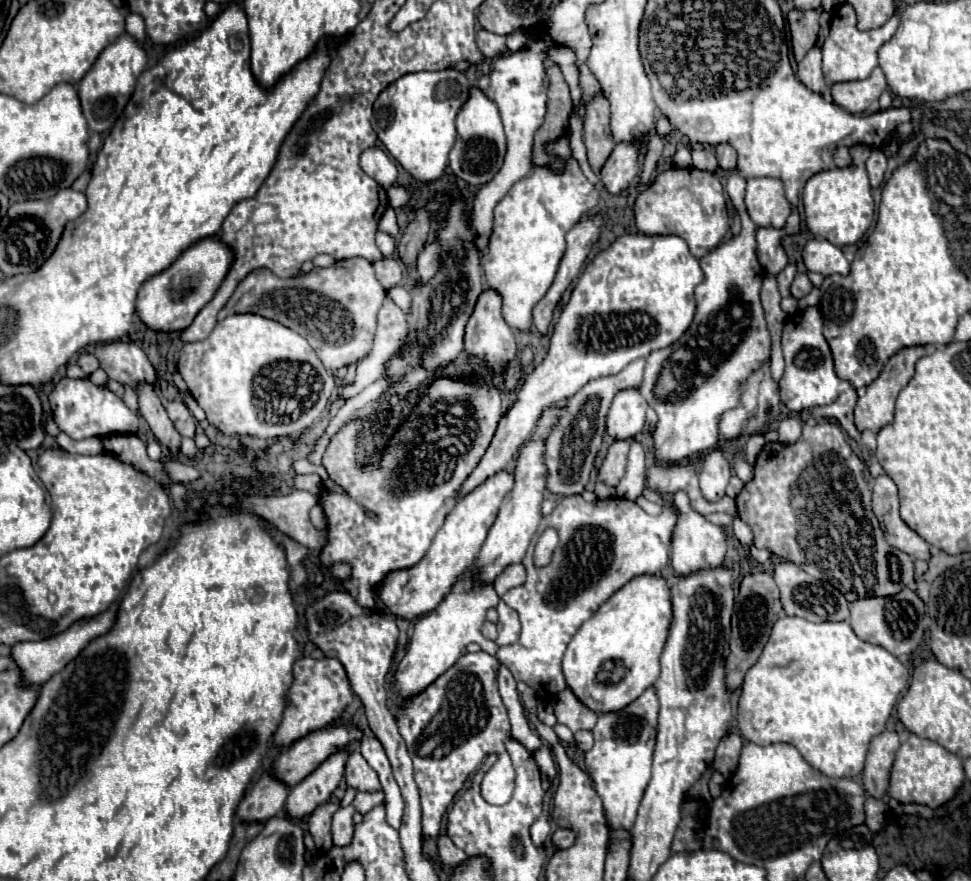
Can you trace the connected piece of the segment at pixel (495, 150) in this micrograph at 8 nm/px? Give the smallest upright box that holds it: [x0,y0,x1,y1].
[450,88,506,186]

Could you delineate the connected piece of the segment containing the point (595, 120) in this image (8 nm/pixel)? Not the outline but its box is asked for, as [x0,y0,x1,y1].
[584,96,616,174]

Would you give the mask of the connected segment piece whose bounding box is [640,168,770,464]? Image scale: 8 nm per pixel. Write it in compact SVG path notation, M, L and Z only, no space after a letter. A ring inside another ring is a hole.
M738 168L728 172L726 190L740 210L742 232L700 258L704 282L696 286L696 314L690 328L672 346L652 352L646 360L640 392L658 414L658 424L652 434L658 464L680 464L680 460L710 450L718 438L716 426L720 414L738 404L738 388L746 376L770 360L770 334L758 296L764 272L756 260L756 224L750 220L744 206L746 178L740 176ZM672 368L684 368L682 384L688 384L688 388L686 392L660 396L658 384L678 384Z

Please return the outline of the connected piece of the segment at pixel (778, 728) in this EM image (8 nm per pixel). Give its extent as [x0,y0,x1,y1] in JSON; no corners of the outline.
[738,616,910,778]

